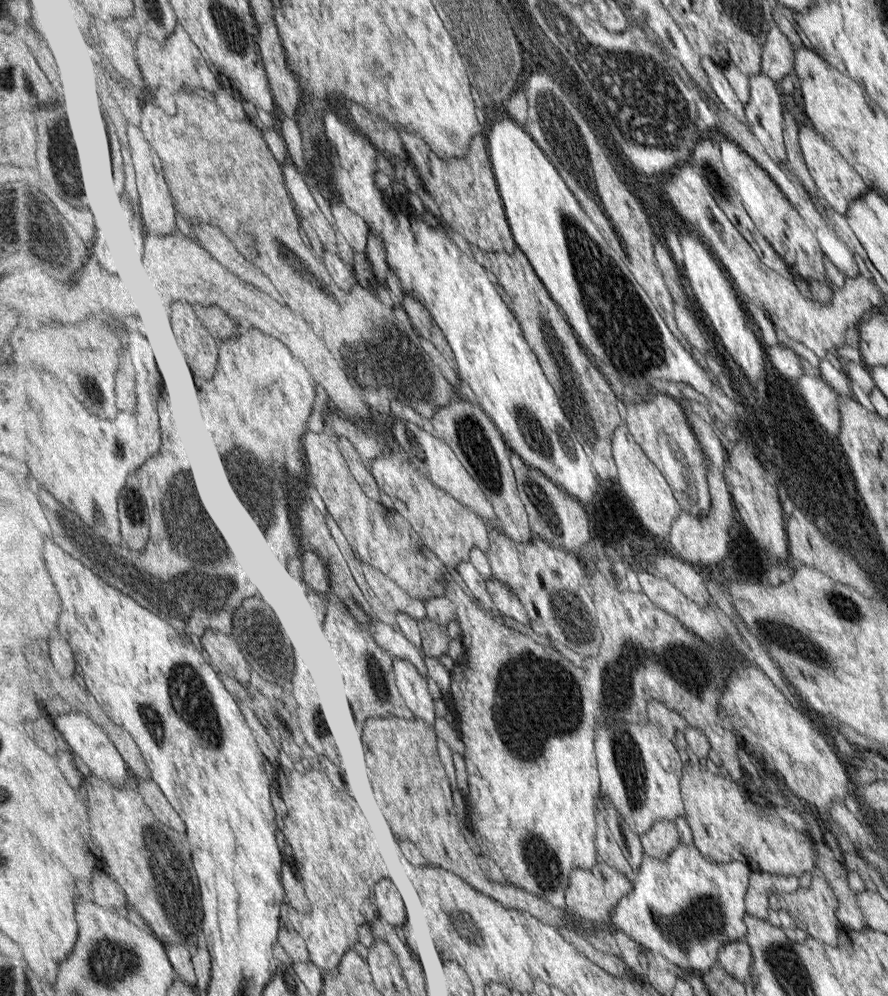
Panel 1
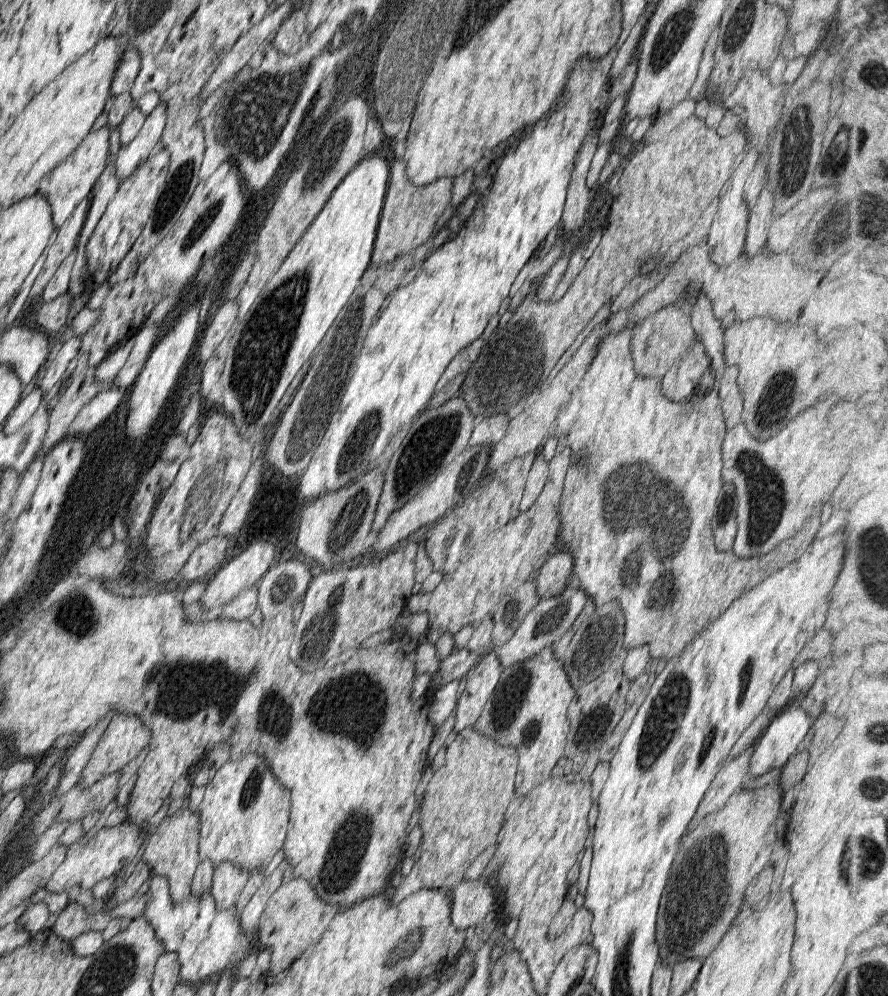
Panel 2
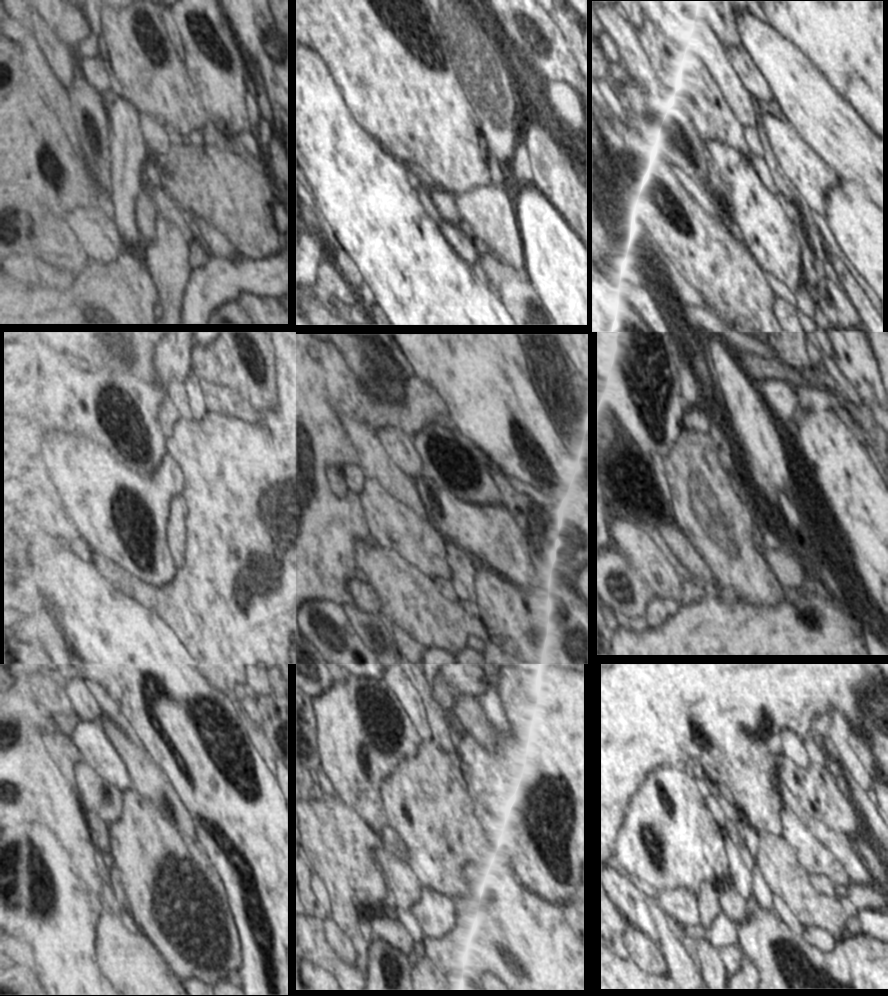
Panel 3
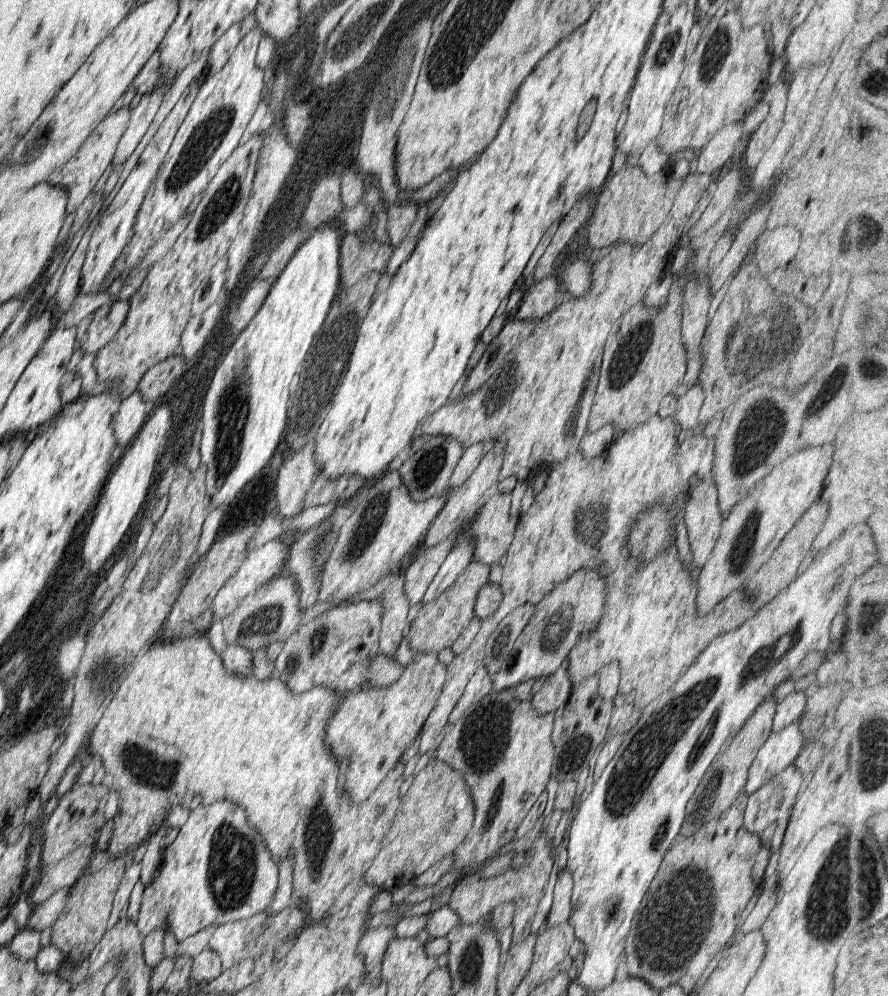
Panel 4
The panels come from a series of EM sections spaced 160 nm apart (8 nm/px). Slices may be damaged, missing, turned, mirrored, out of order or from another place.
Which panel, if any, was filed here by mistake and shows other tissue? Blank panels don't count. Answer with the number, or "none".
none

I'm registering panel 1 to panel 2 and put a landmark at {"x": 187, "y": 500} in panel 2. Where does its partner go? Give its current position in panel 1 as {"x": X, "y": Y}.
{"x": 713, "y": 495}

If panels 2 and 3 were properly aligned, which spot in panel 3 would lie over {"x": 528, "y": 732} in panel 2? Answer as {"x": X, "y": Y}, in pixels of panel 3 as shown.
{"x": 349, "y": 732}

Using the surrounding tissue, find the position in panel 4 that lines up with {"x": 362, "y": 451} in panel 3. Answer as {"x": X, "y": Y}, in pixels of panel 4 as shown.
{"x": 519, "y": 443}

